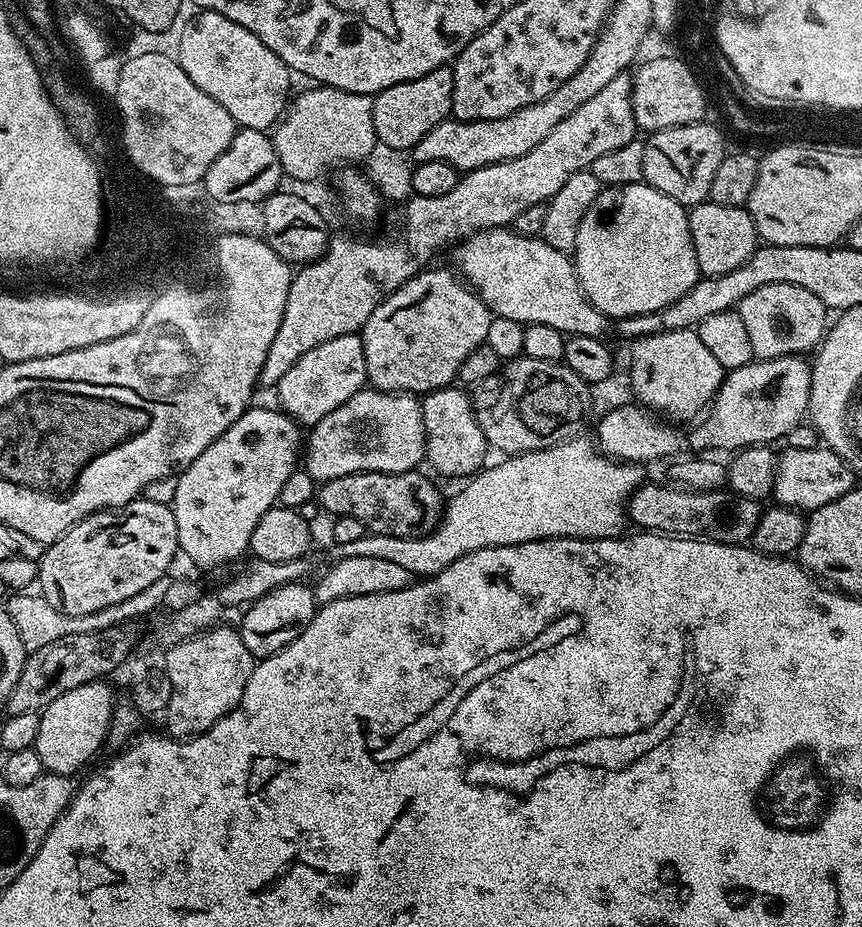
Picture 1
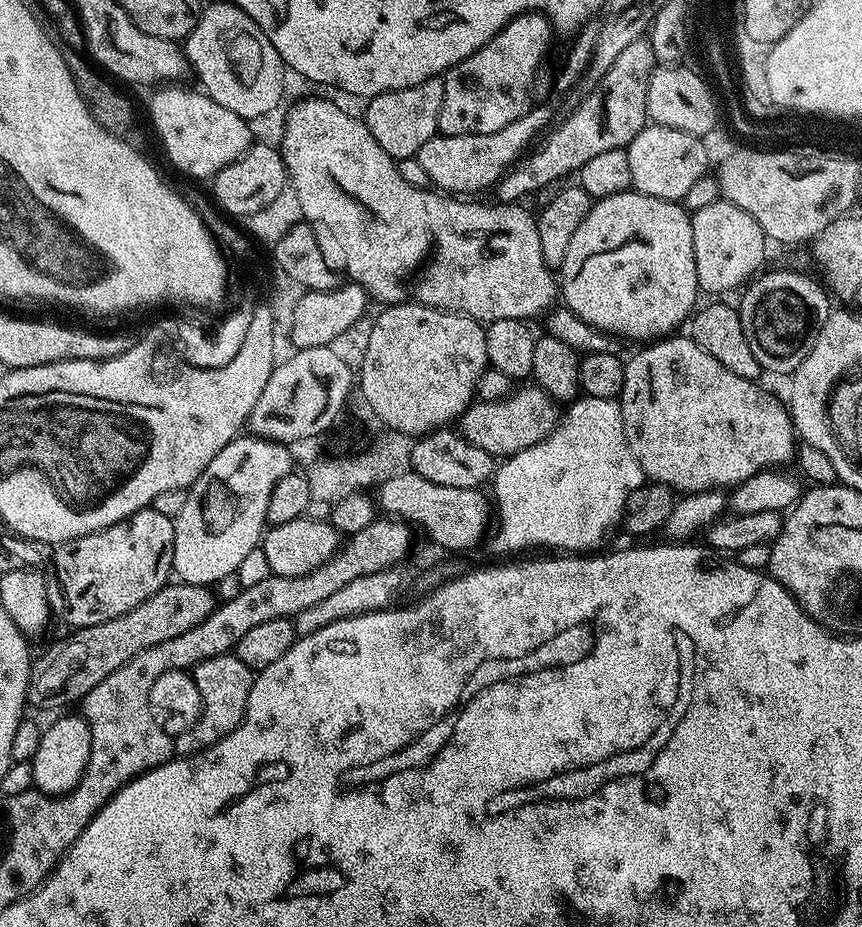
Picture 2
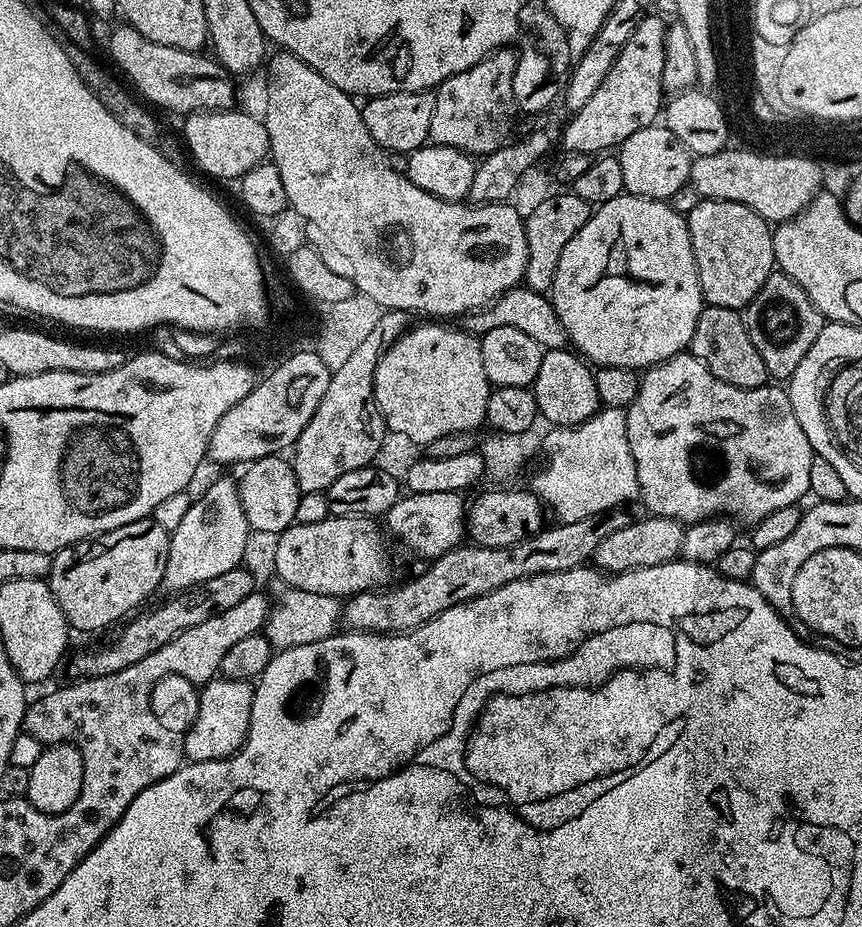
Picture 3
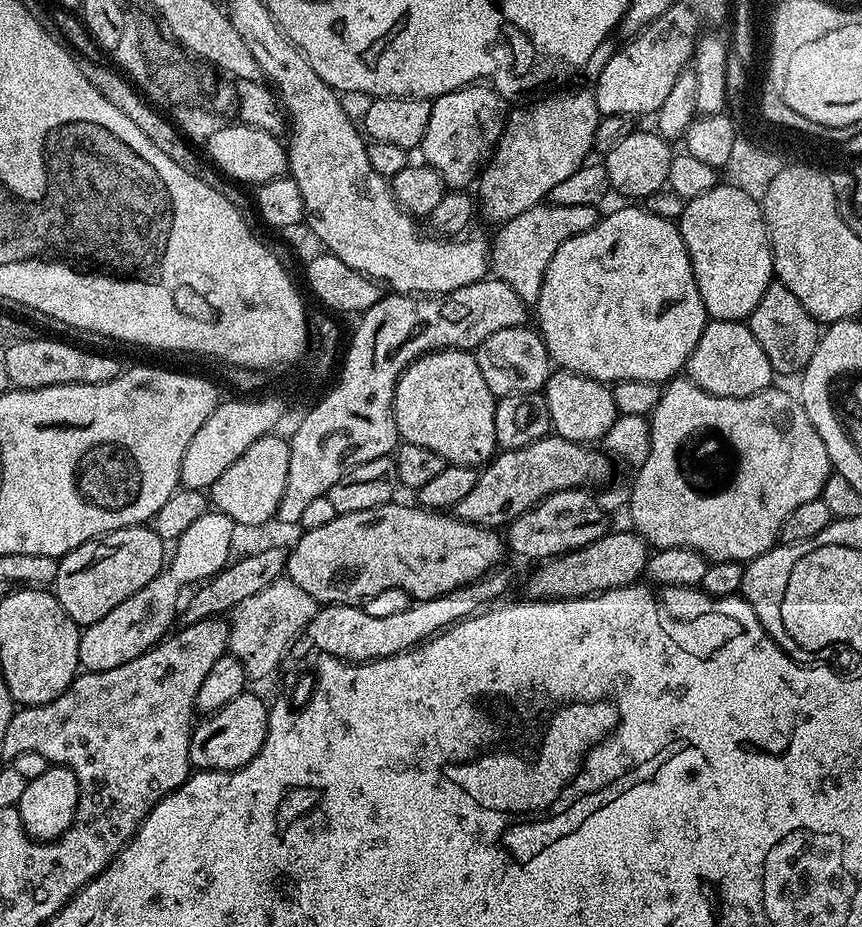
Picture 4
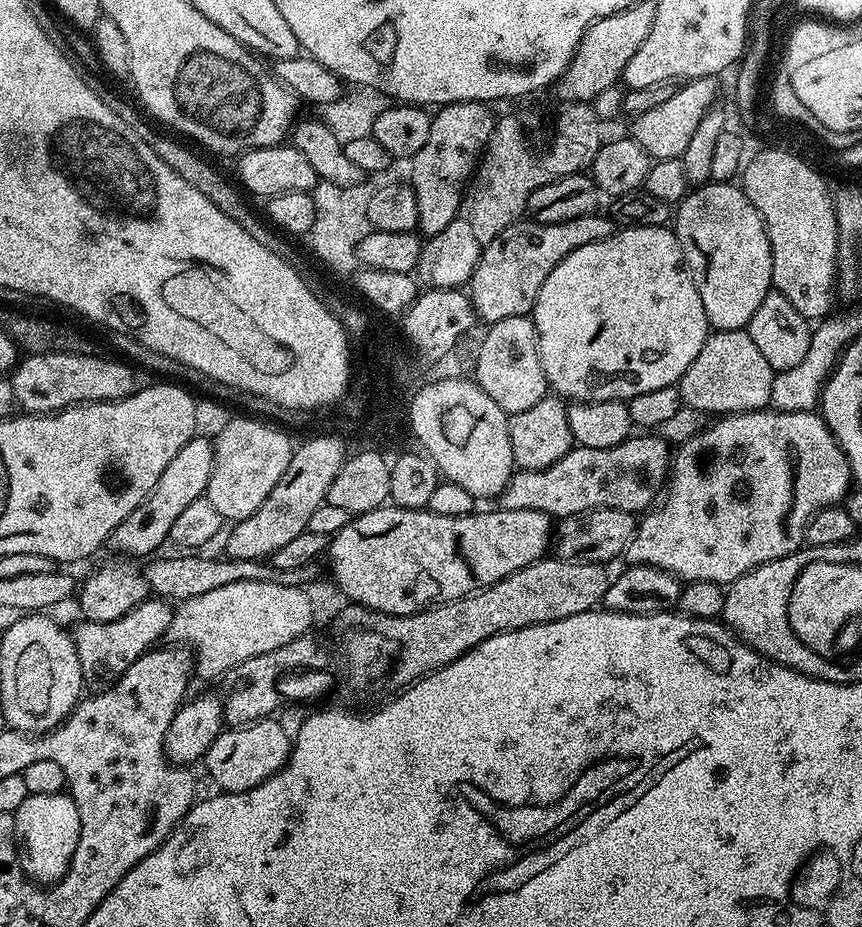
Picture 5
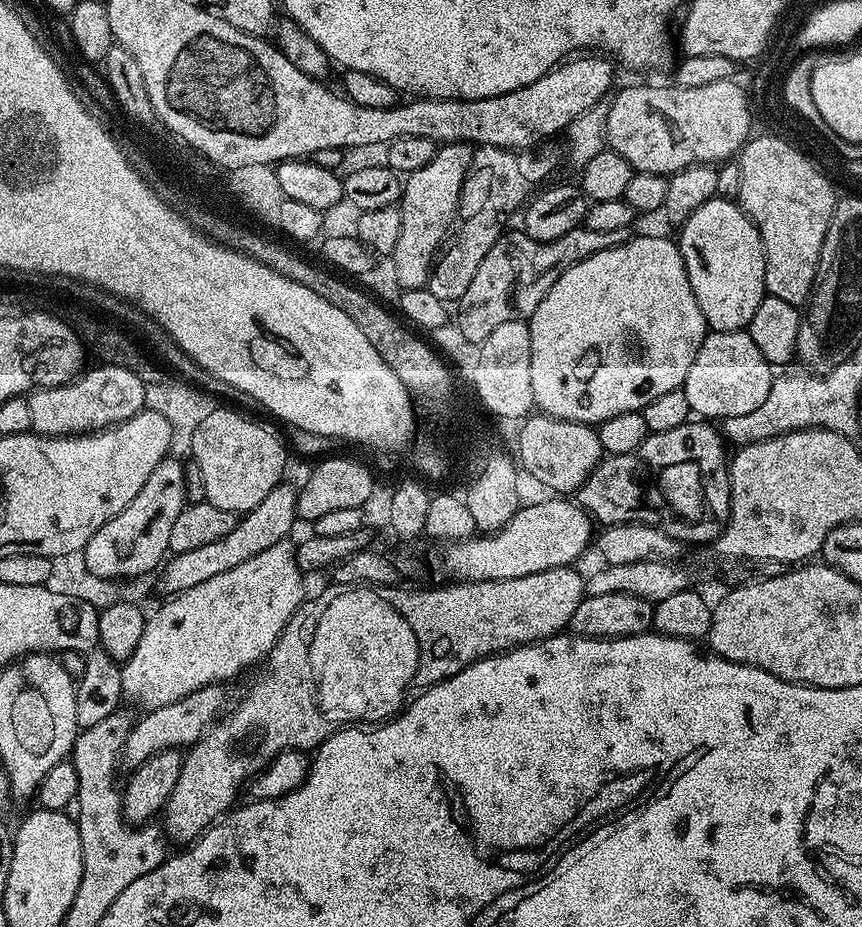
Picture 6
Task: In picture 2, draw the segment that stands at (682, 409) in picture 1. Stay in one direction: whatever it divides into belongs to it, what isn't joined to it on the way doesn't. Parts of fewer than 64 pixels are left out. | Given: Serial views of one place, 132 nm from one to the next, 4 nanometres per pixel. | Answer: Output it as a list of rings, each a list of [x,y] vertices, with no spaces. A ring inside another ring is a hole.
[[[672,334],[667,338],[657,339],[655,342],[649,343],[641,352],[636,352],[632,357],[627,357],[624,366],[624,381],[622,382],[622,390],[618,397],[620,409],[622,410],[622,418],[624,419],[624,429],[626,430],[626,442],[630,446],[630,450],[634,454],[634,458],[640,463],[645,477],[649,481],[665,484],[668,488],[677,490],[682,494],[691,494],[693,492],[706,491],[709,488],[717,486],[735,486],[741,484],[746,478],[750,478],[754,474],[766,468],[775,466],[784,466],[787,460],[791,461],[795,457],[798,447],[798,437],[795,428],[792,427],[791,415],[783,403],[771,404],[766,397],[760,393],[760,384],[747,380],[746,378],[738,378],[738,374],[734,374],[730,370],[726,370],[726,366],[722,366],[722,362],[718,362],[718,358],[714,358],[710,354],[706,354],[706,350],[702,350],[702,346],[698,346],[687,335]]]

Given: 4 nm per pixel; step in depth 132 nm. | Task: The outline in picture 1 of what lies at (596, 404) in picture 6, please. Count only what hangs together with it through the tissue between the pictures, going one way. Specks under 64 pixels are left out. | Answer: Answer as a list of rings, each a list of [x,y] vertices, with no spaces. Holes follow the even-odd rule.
[[[643,182],[617,188],[601,187],[598,198],[594,198],[594,206],[586,210],[586,218],[582,218],[582,226],[578,226],[574,263],[584,297],[605,318],[657,312],[662,310],[662,306],[670,306],[670,302],[682,298],[686,290],[696,285],[701,274],[694,254],[688,213],[685,205],[674,202],[674,198]]]

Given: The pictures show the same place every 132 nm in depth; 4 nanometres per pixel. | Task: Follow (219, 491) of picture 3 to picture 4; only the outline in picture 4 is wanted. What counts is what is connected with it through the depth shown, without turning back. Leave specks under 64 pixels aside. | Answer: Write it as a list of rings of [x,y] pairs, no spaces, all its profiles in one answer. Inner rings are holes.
[[[215,510],[204,512],[202,518],[198,518],[198,522],[194,522],[186,530],[186,534],[182,534],[174,541],[175,547],[173,548],[177,548],[173,552],[171,549],[170,559],[166,566],[161,568],[153,580],[146,582],[146,586],[142,586],[142,590],[138,590],[138,594],[130,594],[130,598],[126,598],[126,602],[118,602],[118,606],[114,606],[114,610],[110,610],[110,614],[106,614],[106,618],[98,618],[98,622],[87,625],[81,631],[80,668],[86,672],[114,670],[114,666],[122,666],[126,662],[138,658],[143,652],[149,652],[155,648],[165,636],[169,635],[170,629],[173,627],[171,624],[178,620],[178,609],[182,604],[180,591],[183,590],[184,584],[199,585],[209,576],[215,576],[229,563],[230,557],[233,555],[233,553],[231,554],[232,531],[234,531],[234,525],[226,514]]]

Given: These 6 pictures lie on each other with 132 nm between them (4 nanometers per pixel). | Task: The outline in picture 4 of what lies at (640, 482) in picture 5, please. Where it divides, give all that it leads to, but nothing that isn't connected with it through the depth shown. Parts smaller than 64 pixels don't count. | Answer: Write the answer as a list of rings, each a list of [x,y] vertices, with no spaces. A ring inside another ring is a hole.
[[[549,434],[538,442],[530,442],[530,446],[503,450],[479,469],[474,487],[466,498],[462,498],[462,502],[456,504],[454,515],[456,519],[476,524],[479,528],[499,529],[511,524],[514,518],[526,514],[526,510],[558,490],[600,484],[611,478],[613,461],[603,451],[595,452],[594,449]]]

